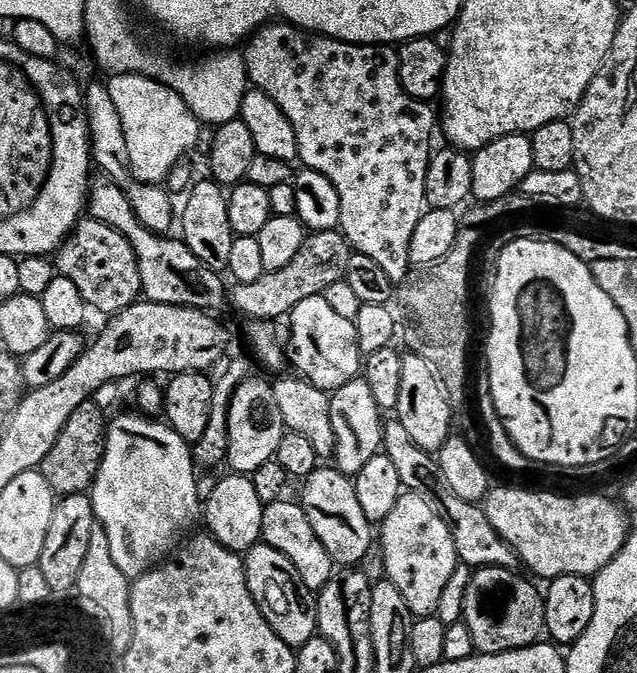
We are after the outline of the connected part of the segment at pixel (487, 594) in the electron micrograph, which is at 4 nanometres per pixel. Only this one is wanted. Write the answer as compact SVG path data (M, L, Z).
M478 568L469 575L472 577L462 593L462 623L470 626L477 653L497 656L503 652L517 652L537 643L545 635L544 592L536 589L527 575L520 574L515 568Z

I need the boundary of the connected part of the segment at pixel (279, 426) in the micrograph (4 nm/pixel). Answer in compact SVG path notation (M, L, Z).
M249 378L238 386L234 398L230 402L230 446L228 447L227 467L233 473L253 474L264 463L274 460L278 450L278 442L282 442L286 431L282 418L282 410L278 408L278 400L274 398L274 390L269 381Z

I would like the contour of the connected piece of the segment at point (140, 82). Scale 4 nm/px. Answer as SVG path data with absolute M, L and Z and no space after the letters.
M122 74L107 81L110 97L121 115L127 149L130 150L130 166L133 174L146 184L163 185L176 164L200 140L202 125L190 106L170 86L149 76Z

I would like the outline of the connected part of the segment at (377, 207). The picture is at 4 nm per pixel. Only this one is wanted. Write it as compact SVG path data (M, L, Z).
M269 22L262 28L257 28L247 41L242 55L248 67L249 81L257 89L265 92L281 107L286 118L293 124L294 134L297 136L298 160L304 168L312 168L318 174L330 178L334 182L334 190L338 190L342 202L342 214L340 215L339 231L343 232L349 245L355 251L366 254L366 258L374 258L382 271L388 275L393 282L405 280L410 271L410 244L417 229L419 220L424 216L426 208L426 174L428 164L432 161L434 145L432 145L432 131L437 131L438 116L432 113L431 103L416 100L406 90L400 81L398 74L398 51L395 47L383 44L349 44L347 40L335 40L332 36L321 36L315 32L305 32L303 28L295 24L283 22Z

